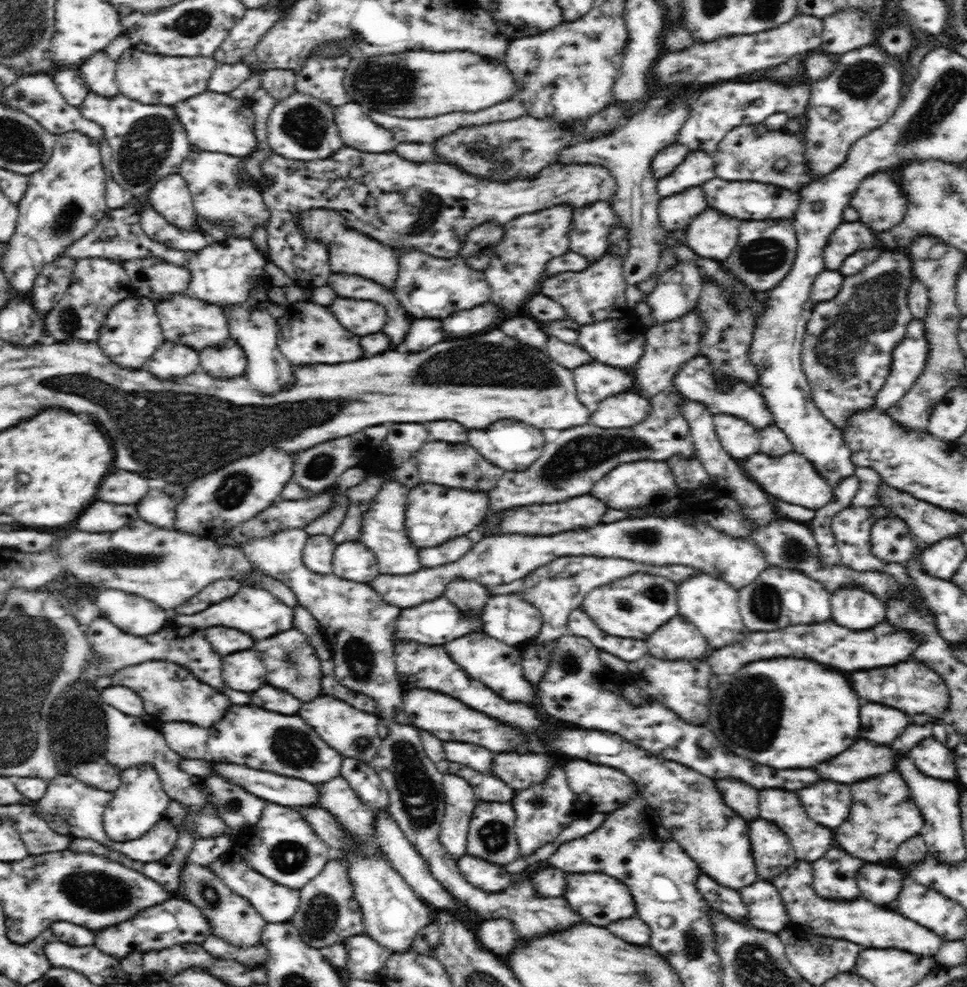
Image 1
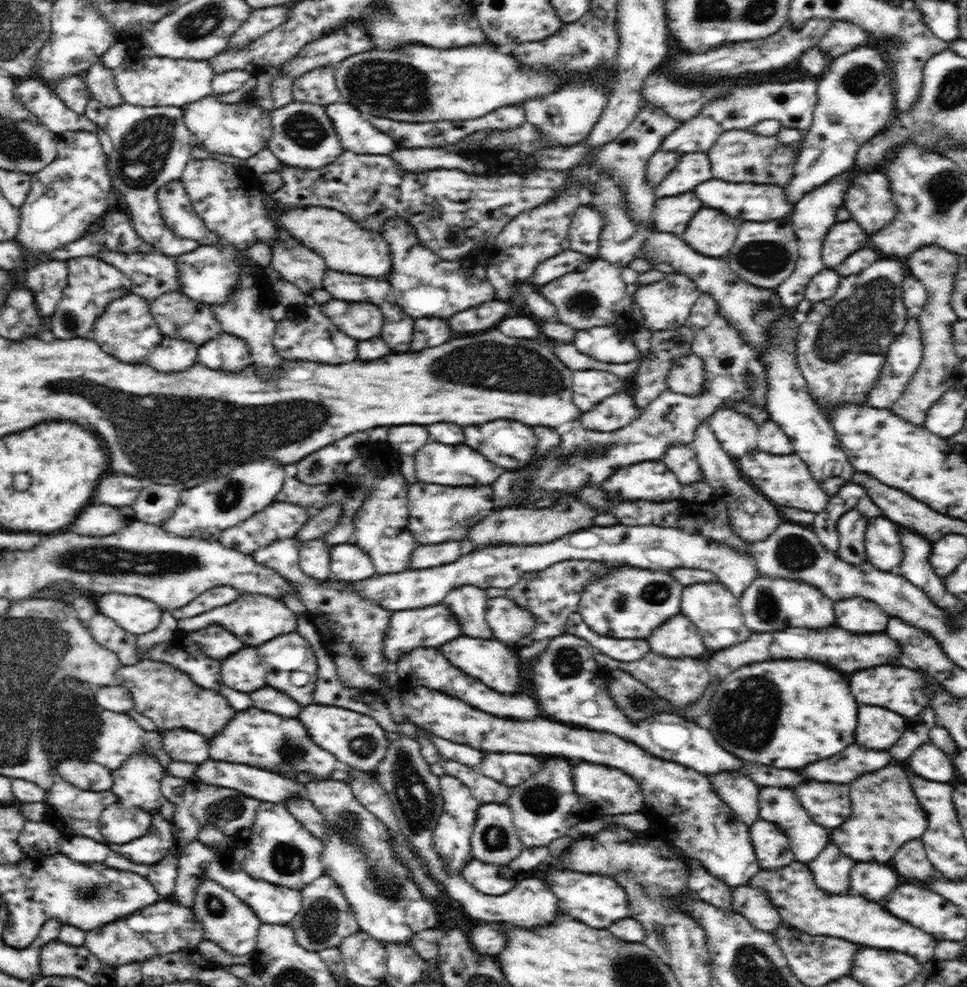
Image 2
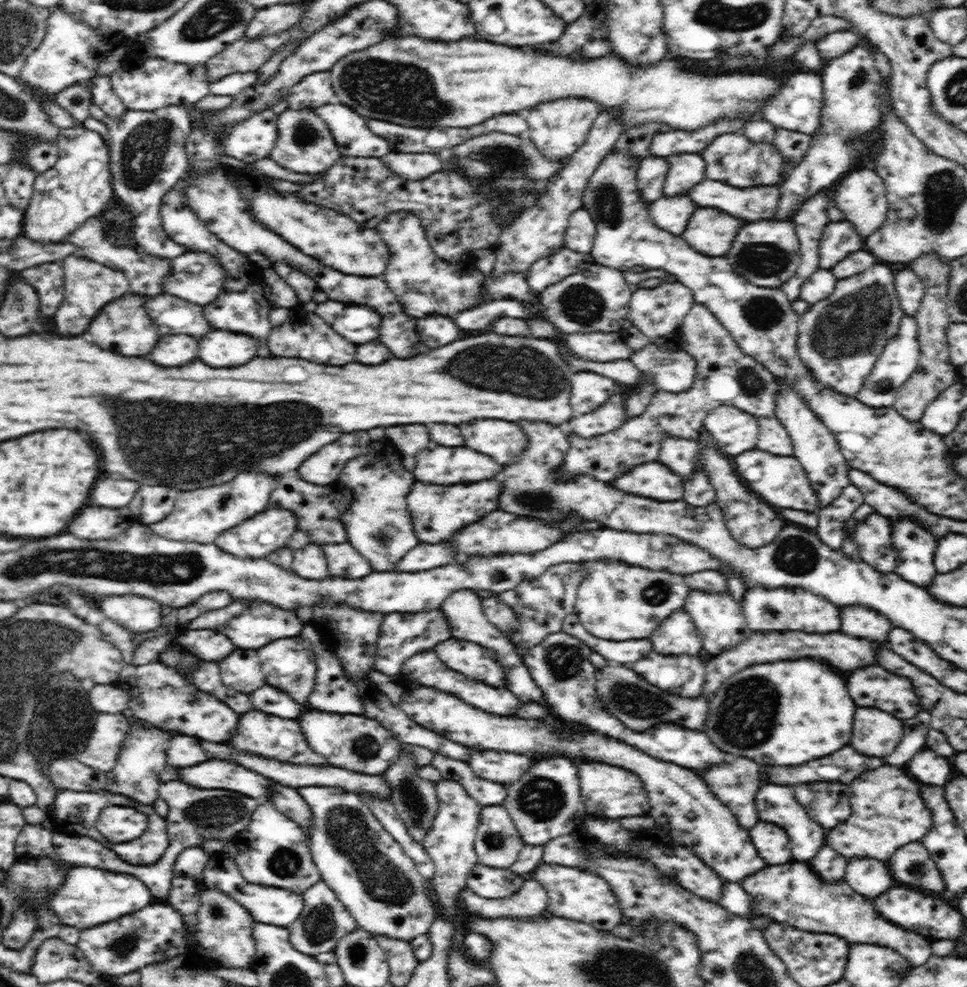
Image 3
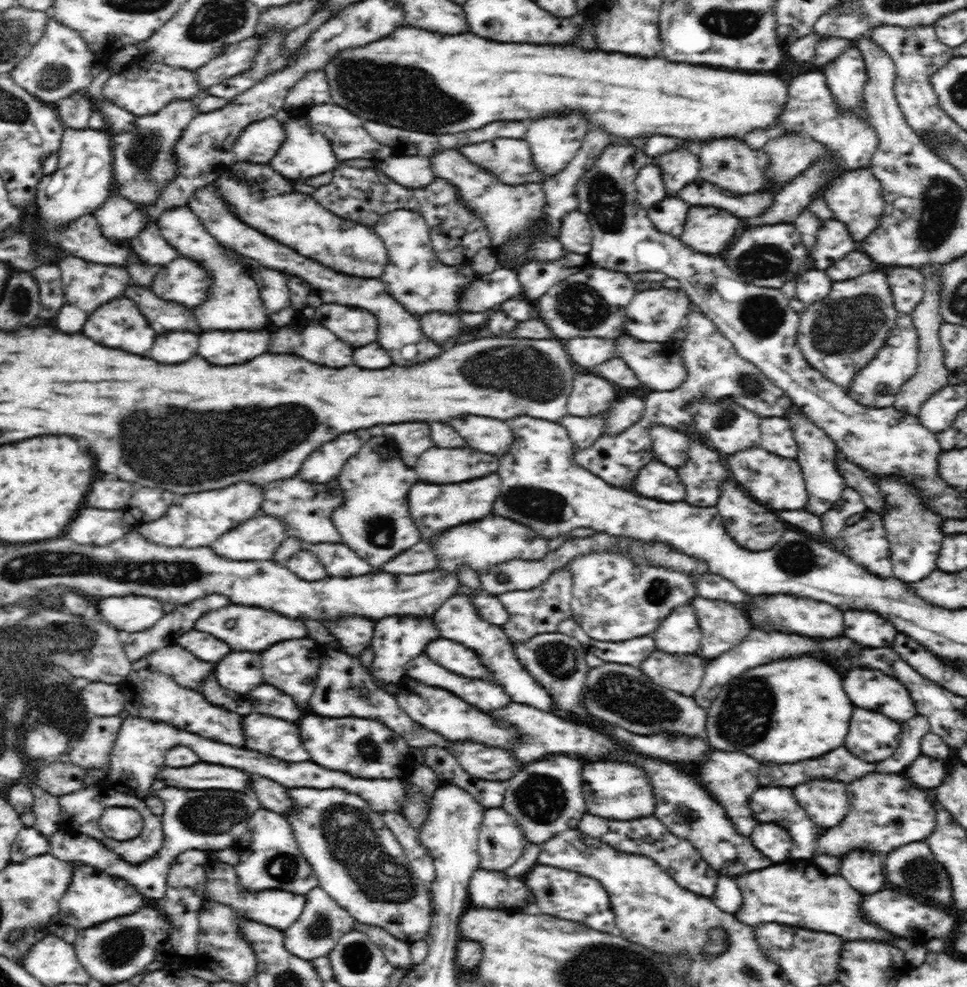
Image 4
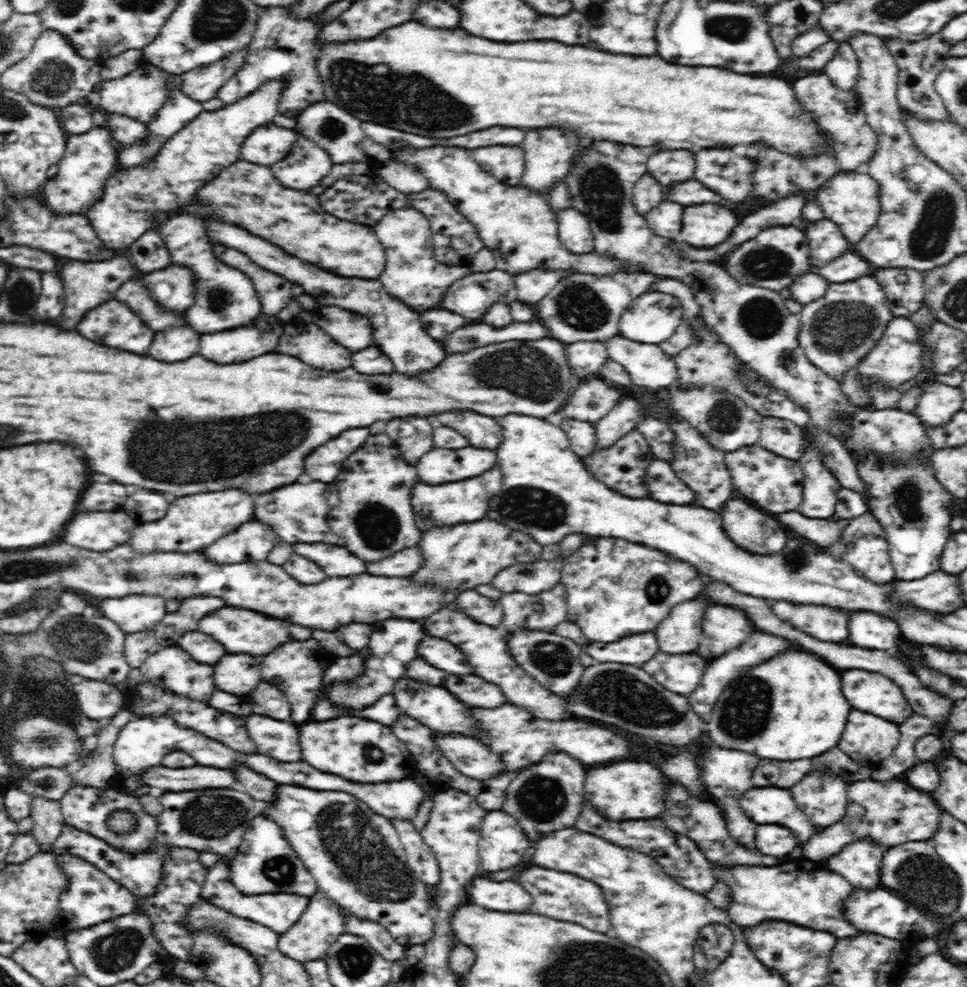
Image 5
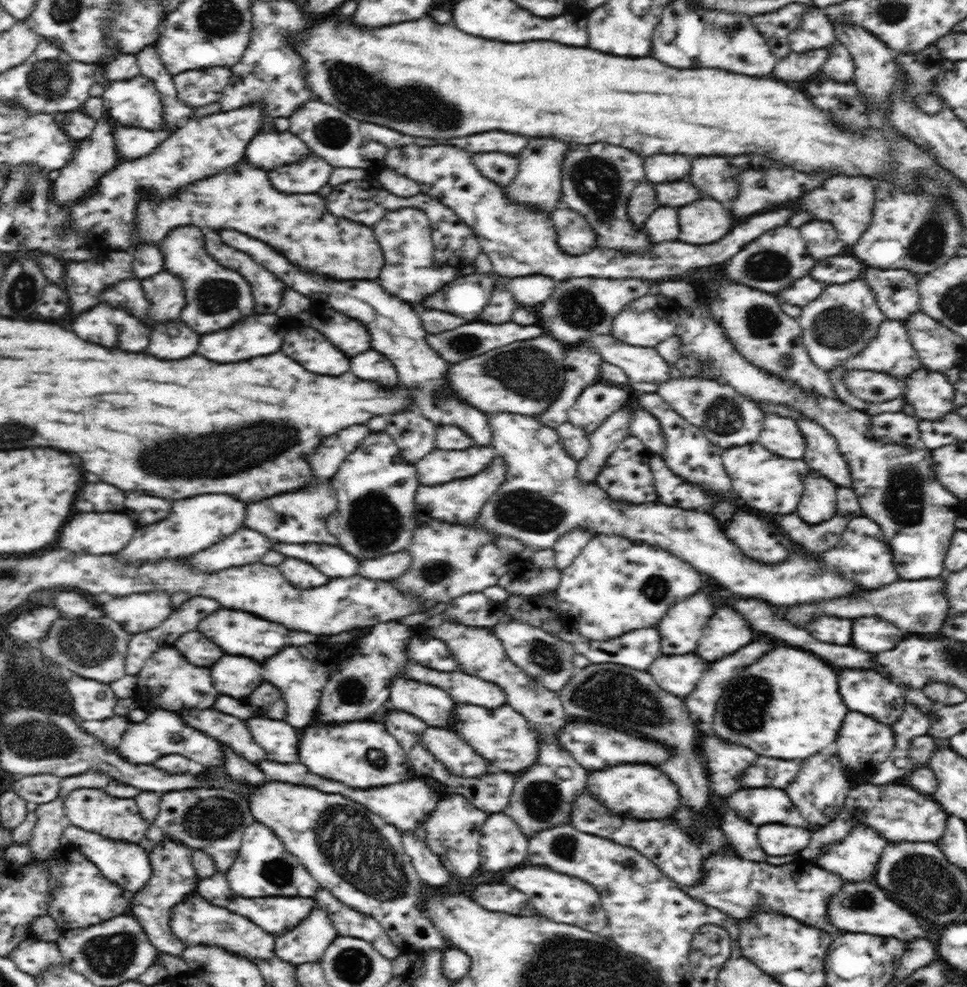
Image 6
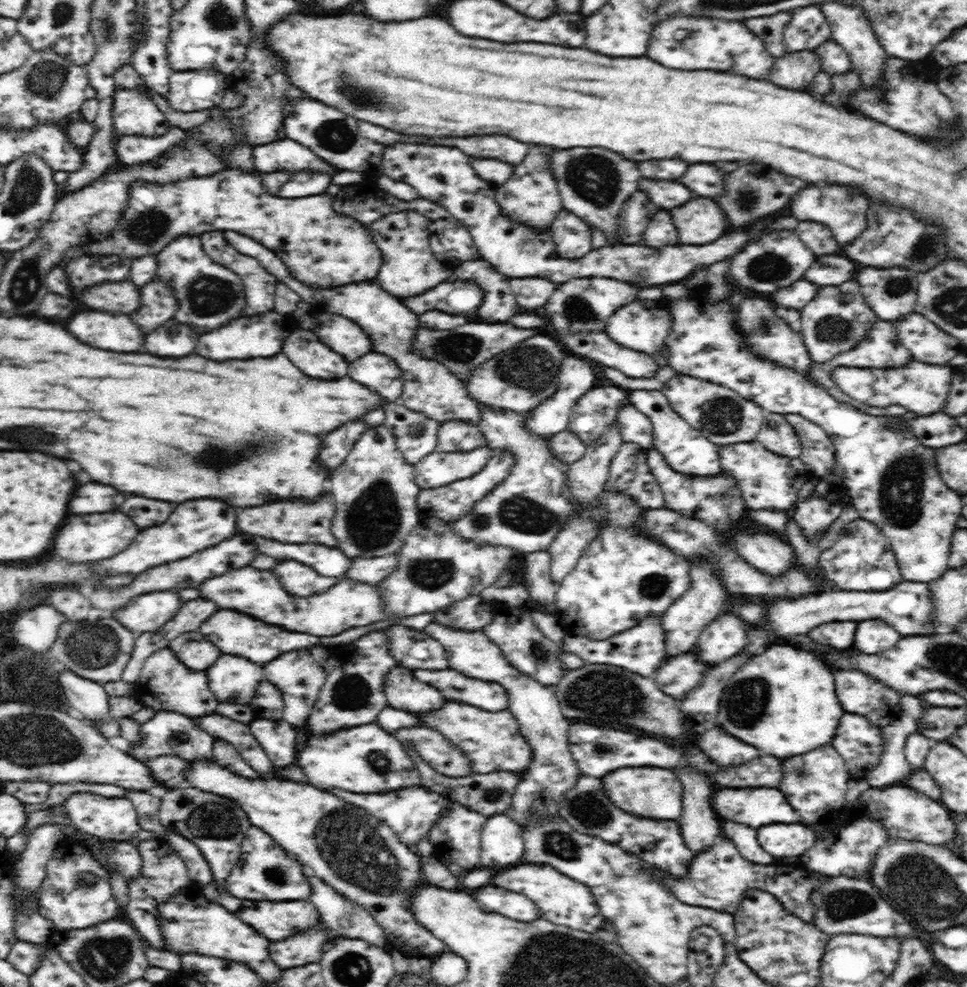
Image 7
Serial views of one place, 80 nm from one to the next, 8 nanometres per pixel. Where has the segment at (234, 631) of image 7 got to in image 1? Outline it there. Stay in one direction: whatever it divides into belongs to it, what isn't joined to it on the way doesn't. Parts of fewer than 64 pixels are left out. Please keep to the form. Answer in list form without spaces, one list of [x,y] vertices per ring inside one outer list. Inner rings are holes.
[[[242,585],[233,596],[225,597],[216,604],[196,613],[178,613],[172,609],[167,613],[168,618],[174,618],[180,626],[192,626],[192,628],[210,628],[210,626],[226,626],[236,628],[240,632],[250,634],[254,641],[264,640],[293,628],[294,609],[288,608],[281,600],[276,600],[273,594],[264,588],[256,588],[251,585]]]

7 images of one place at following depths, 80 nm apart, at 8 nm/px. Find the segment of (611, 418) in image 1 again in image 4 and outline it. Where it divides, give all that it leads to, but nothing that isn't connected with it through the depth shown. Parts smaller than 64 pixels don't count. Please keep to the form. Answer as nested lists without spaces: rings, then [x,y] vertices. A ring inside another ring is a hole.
[[[611,406],[606,412],[602,412],[598,416],[588,416],[588,418],[566,415],[559,420],[559,423],[566,428],[573,446],[577,450],[584,450],[584,448],[592,446],[594,440],[602,436],[610,409]]]

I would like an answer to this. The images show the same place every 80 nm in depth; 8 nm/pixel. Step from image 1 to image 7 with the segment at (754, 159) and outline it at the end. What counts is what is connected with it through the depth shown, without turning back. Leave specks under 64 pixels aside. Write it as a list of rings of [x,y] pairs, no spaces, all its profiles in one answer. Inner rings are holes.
[[[690,164],[688,172],[678,180],[700,196],[720,196],[724,174],[714,164]]]

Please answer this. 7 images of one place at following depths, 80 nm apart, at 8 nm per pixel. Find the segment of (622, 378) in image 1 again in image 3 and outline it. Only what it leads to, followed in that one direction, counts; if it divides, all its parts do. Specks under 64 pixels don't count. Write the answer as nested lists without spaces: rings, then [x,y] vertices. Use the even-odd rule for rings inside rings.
[[[576,372],[572,376],[569,400],[574,417],[579,417],[600,408],[616,392],[618,384],[610,377],[596,372]]]

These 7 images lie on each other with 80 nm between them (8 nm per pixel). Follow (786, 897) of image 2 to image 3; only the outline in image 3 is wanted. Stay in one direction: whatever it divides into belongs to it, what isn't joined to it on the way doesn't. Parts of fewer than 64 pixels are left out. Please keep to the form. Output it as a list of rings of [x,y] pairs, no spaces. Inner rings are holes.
[[[798,861],[794,864],[783,864],[780,868],[765,866],[747,876],[740,885],[751,898],[753,916],[765,916],[801,931],[840,936],[849,943],[868,942],[878,947],[894,948],[915,967],[926,964],[933,954],[928,938],[920,936],[920,933],[902,930],[900,926],[894,926],[894,922],[880,918],[874,912],[872,900],[866,900],[858,892],[850,890],[851,886],[847,883],[840,882],[834,886],[832,882],[820,880],[806,861],[802,864]]]

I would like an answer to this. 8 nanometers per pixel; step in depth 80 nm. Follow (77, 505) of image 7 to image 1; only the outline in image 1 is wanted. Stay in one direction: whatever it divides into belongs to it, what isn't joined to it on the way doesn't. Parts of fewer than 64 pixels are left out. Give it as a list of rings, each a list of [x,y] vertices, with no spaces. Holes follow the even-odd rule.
[[[120,472],[104,478],[100,486],[98,500],[112,504],[135,505],[148,492],[148,480],[138,476],[136,472]]]

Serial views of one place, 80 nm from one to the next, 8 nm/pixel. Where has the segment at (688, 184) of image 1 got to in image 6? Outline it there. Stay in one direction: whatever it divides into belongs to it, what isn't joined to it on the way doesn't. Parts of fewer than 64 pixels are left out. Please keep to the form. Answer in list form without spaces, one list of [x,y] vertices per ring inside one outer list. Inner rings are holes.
[[[650,156],[644,160],[646,178],[650,182],[672,182],[688,176],[690,172],[690,160],[686,156]]]

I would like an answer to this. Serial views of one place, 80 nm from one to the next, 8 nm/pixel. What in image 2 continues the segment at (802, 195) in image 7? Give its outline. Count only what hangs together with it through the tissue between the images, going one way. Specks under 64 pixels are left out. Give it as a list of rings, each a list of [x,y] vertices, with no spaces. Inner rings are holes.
[[[880,170],[868,171],[852,182],[844,195],[843,207],[850,212],[851,219],[871,235],[895,218],[898,208],[892,196],[887,176]]]

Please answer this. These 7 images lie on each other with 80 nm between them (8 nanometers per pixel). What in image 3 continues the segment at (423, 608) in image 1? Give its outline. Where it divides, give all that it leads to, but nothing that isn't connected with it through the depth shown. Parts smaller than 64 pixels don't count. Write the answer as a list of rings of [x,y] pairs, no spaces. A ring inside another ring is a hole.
[[[440,609],[424,610],[418,613],[396,612],[386,614],[378,640],[376,669],[382,674],[395,676],[395,678],[400,677],[401,667],[404,664],[404,660],[408,660],[408,656],[414,656],[416,652],[434,648],[438,642],[448,640],[450,634],[446,617]]]

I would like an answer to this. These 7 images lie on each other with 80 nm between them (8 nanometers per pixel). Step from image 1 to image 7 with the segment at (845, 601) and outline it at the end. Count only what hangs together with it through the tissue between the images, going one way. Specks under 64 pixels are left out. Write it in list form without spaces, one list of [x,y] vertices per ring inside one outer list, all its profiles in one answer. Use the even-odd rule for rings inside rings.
[[[864,620],[858,624],[854,648],[858,648],[864,654],[878,654],[896,646],[900,638],[902,636],[890,624],[880,620]]]

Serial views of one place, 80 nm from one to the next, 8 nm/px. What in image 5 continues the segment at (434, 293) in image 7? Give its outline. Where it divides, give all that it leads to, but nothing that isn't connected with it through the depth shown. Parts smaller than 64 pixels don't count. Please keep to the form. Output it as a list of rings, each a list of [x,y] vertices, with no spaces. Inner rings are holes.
[[[497,269],[463,276],[444,294],[442,308],[469,320],[478,320],[496,300],[506,298],[514,290],[510,282],[513,276]]]

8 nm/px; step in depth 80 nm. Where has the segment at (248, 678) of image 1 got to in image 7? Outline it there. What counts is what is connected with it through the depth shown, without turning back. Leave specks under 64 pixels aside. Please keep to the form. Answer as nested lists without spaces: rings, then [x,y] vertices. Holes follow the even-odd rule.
[[[222,654],[212,668],[206,670],[208,686],[219,702],[250,704],[258,684],[266,678],[264,668],[240,656]]]

